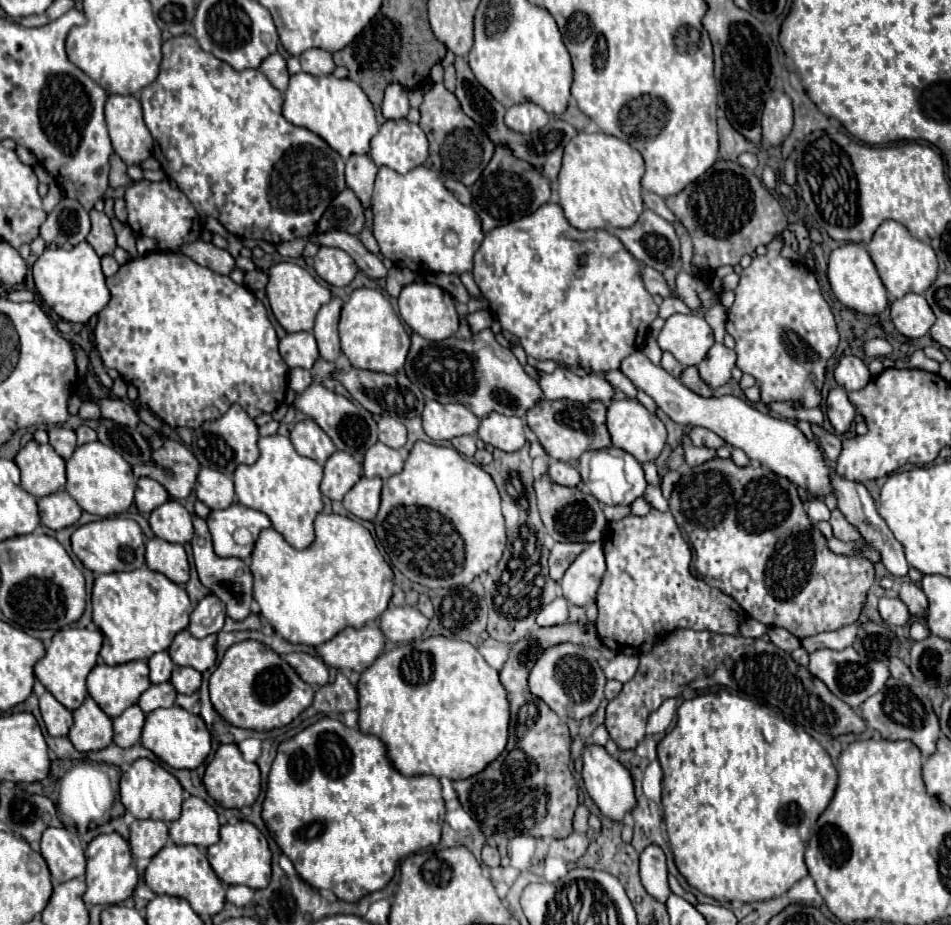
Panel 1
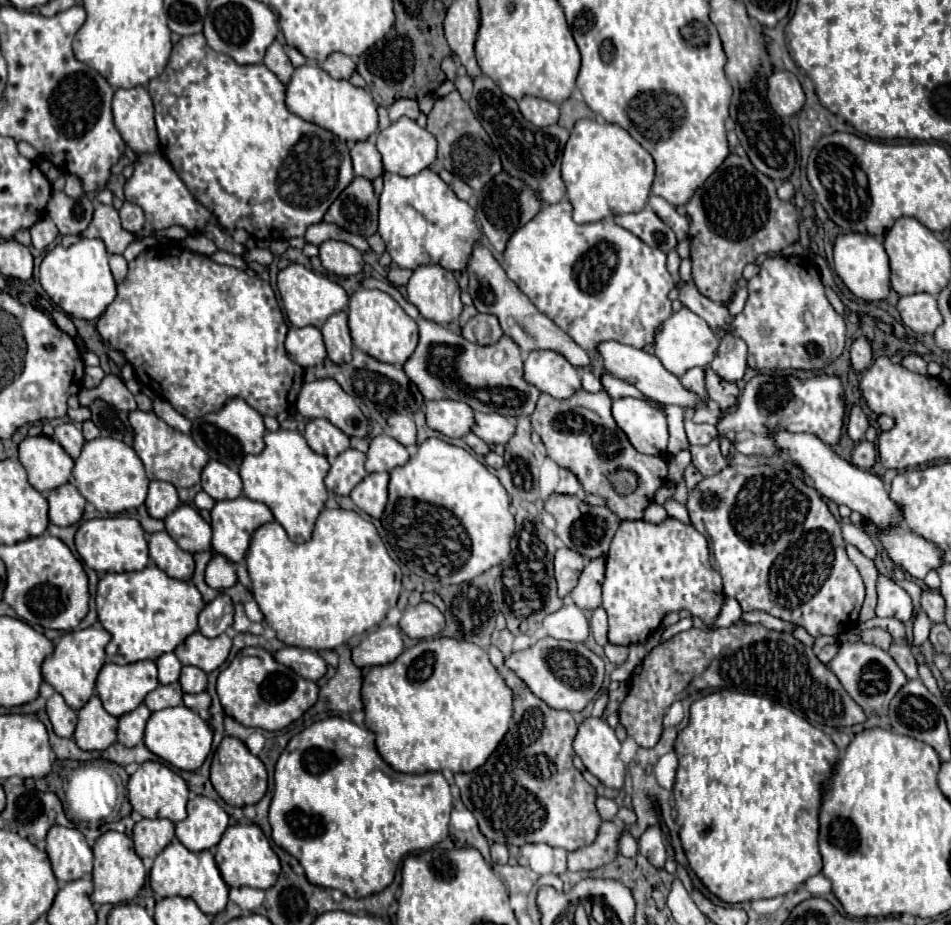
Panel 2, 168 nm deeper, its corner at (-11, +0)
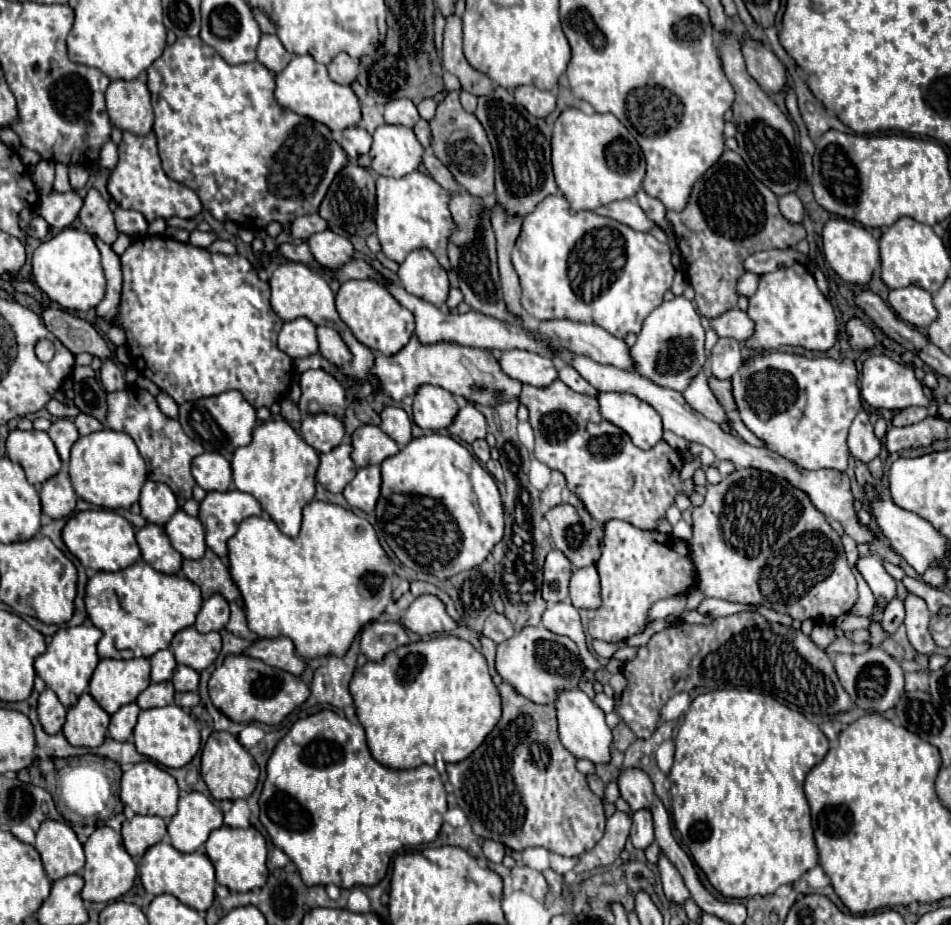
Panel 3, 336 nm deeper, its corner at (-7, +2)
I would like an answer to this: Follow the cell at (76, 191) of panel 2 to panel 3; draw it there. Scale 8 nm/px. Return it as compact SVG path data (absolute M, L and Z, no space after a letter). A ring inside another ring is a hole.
M70 166L70 186L72 190L80 190L86 186L90 172L84 166Z

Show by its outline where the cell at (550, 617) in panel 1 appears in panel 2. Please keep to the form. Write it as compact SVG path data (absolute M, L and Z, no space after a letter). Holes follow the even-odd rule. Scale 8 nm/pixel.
M572 602L564 604L558 612L548 614L544 618L544 628L548 636L570 642L584 642L590 634L590 626L584 612Z

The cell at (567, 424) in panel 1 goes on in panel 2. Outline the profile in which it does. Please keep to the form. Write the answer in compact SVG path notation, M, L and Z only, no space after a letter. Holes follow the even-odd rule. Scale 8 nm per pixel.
M582 390L568 400L554 400L552 396L542 394L530 420L534 432L540 434L548 456L556 464L570 468L586 492L604 496L608 500L608 508L616 512L620 520L640 520L644 510L652 504L656 488L664 482L668 464L664 456L640 454L614 422L610 408L612 398L604 390L596 394ZM614 468L634 468L634 472L642 476L642 488L624 498L614 496L614 492L610 492L610 484L606 484L606 472L612 472Z

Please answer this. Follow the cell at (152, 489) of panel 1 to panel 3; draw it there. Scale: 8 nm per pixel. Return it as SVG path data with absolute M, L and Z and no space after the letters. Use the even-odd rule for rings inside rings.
M148 480L140 492L140 510L146 522L164 526L178 510L178 502L166 484Z

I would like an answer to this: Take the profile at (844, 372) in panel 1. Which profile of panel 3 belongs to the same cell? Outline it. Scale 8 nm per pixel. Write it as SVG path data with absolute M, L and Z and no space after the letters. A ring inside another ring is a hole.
M856 316L846 322L846 334L848 334L848 342L854 350L866 350L866 348L874 346L874 342L876 342L872 328L866 326L866 322Z

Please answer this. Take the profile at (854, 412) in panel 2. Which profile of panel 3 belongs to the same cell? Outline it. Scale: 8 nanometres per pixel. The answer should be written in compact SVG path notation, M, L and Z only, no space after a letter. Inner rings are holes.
M860 412L854 418L848 432L848 448L850 448L850 454L864 464L868 464L880 454L882 442L880 438L874 436L874 426L870 424L866 412Z

